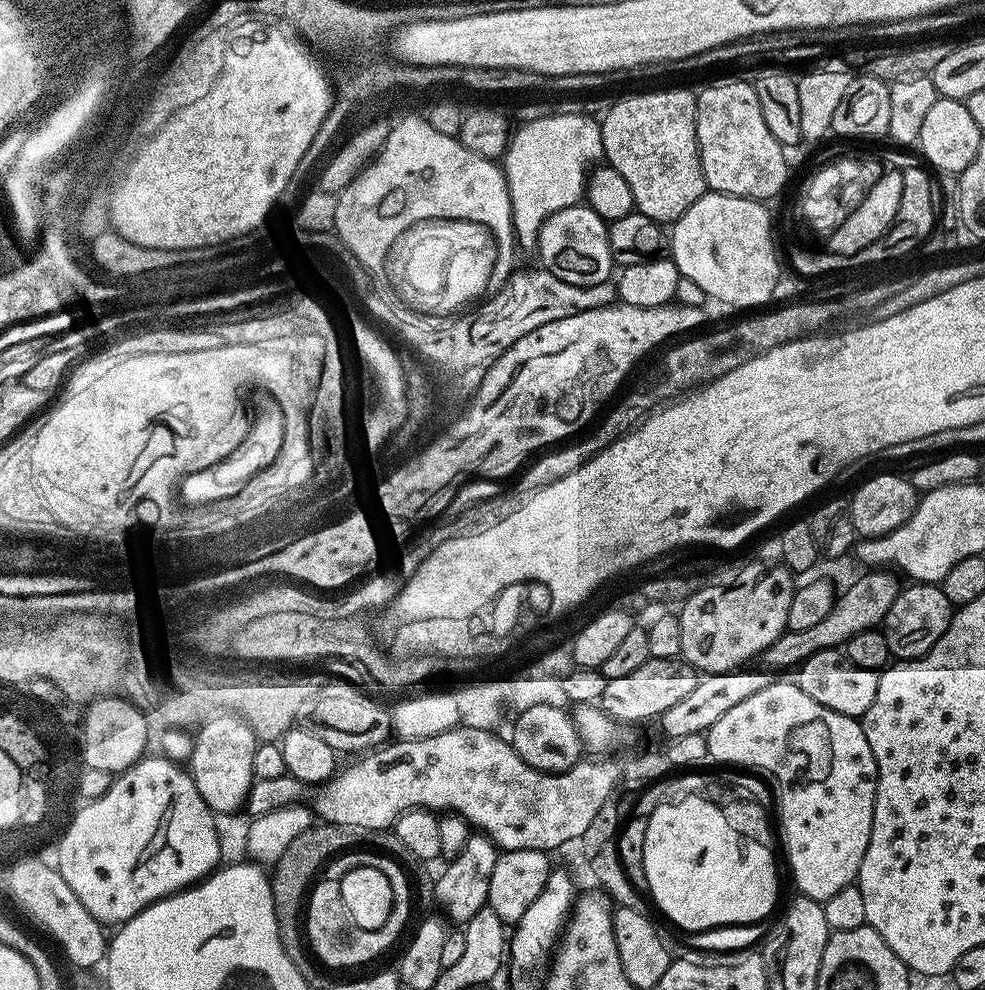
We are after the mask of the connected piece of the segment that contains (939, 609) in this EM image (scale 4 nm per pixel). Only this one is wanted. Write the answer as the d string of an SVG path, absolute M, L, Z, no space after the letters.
M912 582L901 587L898 598L894 598L882 621L889 653L900 662L911 662L925 656L934 646L934 642L938 642L938 638L942 638L942 634L948 629L953 611L954 605L946 598L939 584Z

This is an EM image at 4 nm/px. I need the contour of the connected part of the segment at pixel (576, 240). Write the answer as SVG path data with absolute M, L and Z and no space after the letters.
M583 203L566 210L558 210L558 214L550 214L550 218L546 218L542 226L536 248L540 252L539 263L562 282L574 286L586 288L596 283L606 283L614 272L608 224L594 209Z

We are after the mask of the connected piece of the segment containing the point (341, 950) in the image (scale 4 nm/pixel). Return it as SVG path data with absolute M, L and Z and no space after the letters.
M404 872L395 873L390 918L382 926L378 926L378 930L362 930L348 917L348 911L342 902L339 879L317 879L306 897L306 911L302 916L302 928L306 933L307 947L310 949L311 955L324 968L325 966L328 968L356 968L359 964L368 964L371 960L378 959L403 934L404 923L408 920L408 911L411 908L412 888L408 885L408 876Z

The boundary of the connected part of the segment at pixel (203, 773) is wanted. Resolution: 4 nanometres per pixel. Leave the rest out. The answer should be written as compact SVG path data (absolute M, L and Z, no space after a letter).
M216 714L200 725L195 733L190 775L198 786L198 794L213 813L236 812L248 803L248 792L254 783L254 754L258 736L246 721L235 714Z

